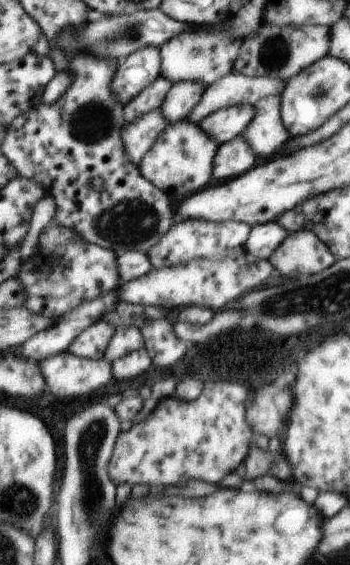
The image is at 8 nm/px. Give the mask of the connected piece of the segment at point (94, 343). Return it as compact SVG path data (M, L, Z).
M98 321L95 325L87 328L74 343L70 345L69 352L77 357L87 359L103 359L107 347L111 343L111 336L114 335L114 326L111 321Z

